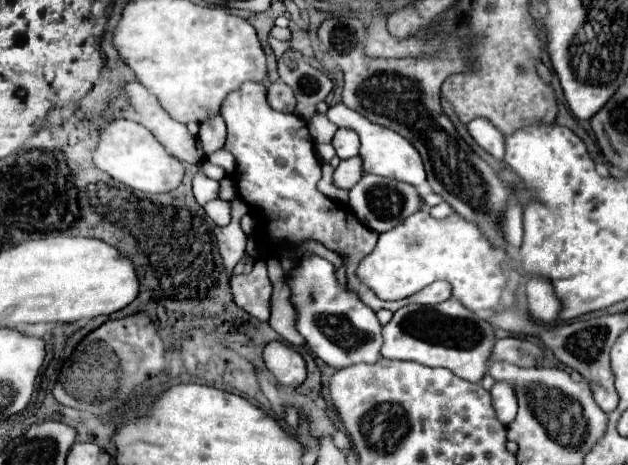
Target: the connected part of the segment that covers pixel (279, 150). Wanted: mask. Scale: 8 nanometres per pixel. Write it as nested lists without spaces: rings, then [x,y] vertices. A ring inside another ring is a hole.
[[[246,81],[242,83],[238,89],[230,91],[222,103],[222,109],[220,109],[220,115],[226,123],[226,129],[228,129],[228,139],[226,139],[226,145],[224,149],[230,151],[236,159],[236,187],[238,187],[238,195],[258,213],[258,219],[260,219],[260,239],[266,243],[266,245],[280,245],[280,243],[300,243],[302,239],[316,239],[320,241],[324,247],[332,249],[332,251],[338,251],[338,253],[344,253],[348,255],[348,267],[346,267],[346,275],[348,275],[348,285],[350,289],[354,289],[362,301],[378,311],[378,309],[390,309],[390,311],[398,311],[400,307],[404,305],[410,305],[410,303],[418,303],[418,305],[434,305],[434,303],[442,303],[446,299],[450,299],[450,285],[446,285],[446,281],[438,281],[438,283],[432,283],[428,285],[426,289],[402,299],[402,301],[382,301],[376,297],[376,293],[366,287],[358,275],[356,275],[356,269],[360,265],[360,261],[374,249],[376,245],[376,233],[372,233],[372,229],[366,229],[356,217],[354,213],[350,213],[350,209],[342,209],[342,207],[336,207],[336,201],[328,199],[326,195],[322,195],[316,185],[320,181],[320,161],[314,153],[314,141],[308,133],[308,127],[306,127],[306,121],[298,115],[286,115],[286,113],[280,113],[280,111],[274,111],[270,105],[268,105],[268,99],[266,99],[266,85],[262,83],[254,83],[254,81]]]

